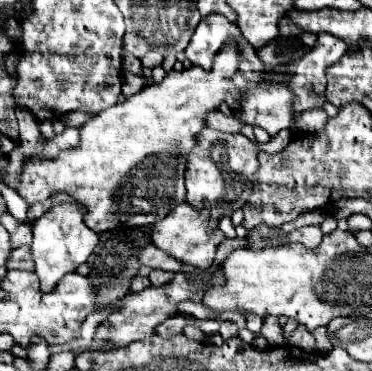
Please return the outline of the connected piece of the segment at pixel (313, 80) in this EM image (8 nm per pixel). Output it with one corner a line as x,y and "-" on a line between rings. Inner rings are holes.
323,32
323,34
319,34
319,40
311,52
307,52
295,64
283,66
285,72
291,72
291,80
287,80
287,82
293,86
295,94
299,94
299,104
295,108
305,112
305,110
321,108
325,104
325,68
327,68
327,64
335,64
335,60
339,60
339,56
343,56
345,50
347,50
345,40
339,40
337,36

